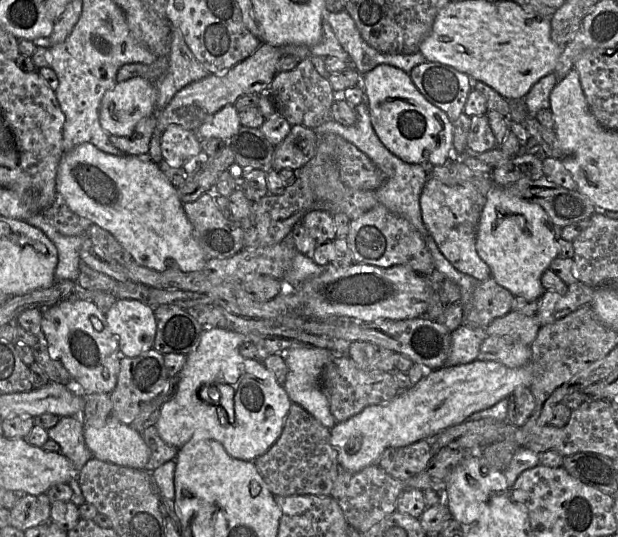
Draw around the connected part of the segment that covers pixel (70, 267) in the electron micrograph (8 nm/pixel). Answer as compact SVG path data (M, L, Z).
M33 213L25 221L41 230L56 247L58 253L58 262L55 268L56 281L72 280L76 282L79 276L80 248L84 236L60 234L43 213Z

